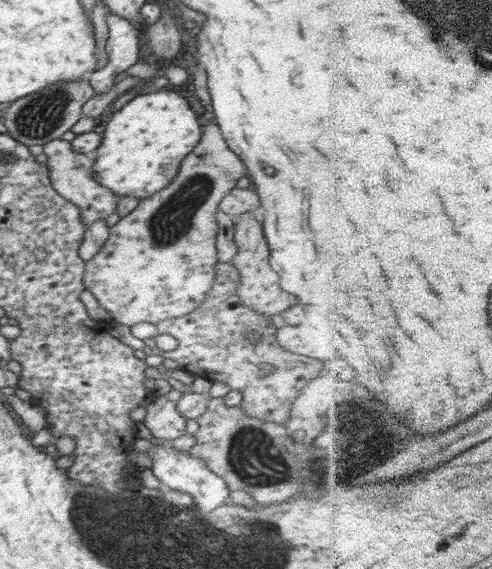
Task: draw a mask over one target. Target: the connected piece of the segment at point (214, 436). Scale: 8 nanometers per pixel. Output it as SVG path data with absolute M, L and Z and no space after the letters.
M210 398L208 401L205 413L198 418L199 430L194 434L196 437L196 443L190 449L190 454L197 457L201 455L207 463L217 463L215 459L215 453L225 453L228 455L229 449L231 449L231 443L235 439L235 435L245 429L245 427L261 427L261 429L267 429L267 435L269 437L281 437L288 433L285 429L285 425L275 422L263 423L262 420L256 419L256 417L247 415L240 406L228 406L223 398Z

